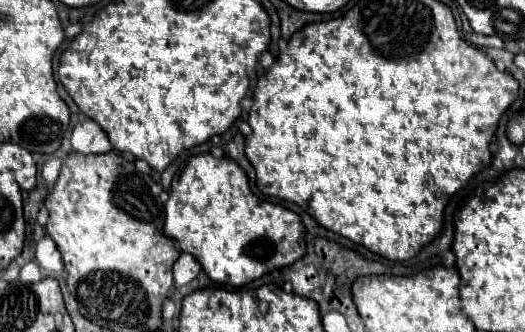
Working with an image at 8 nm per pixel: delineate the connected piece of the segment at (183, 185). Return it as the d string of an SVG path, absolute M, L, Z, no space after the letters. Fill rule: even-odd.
M196 154L188 158L188 164L170 190L166 202L166 220L162 228L164 236L170 236L180 244L182 252L192 254L204 268L204 272L220 284L246 286L262 274L284 268L304 256L304 226L296 212L286 210L272 202L262 202L256 198L248 186L244 170L230 158L214 158L212 154Z

